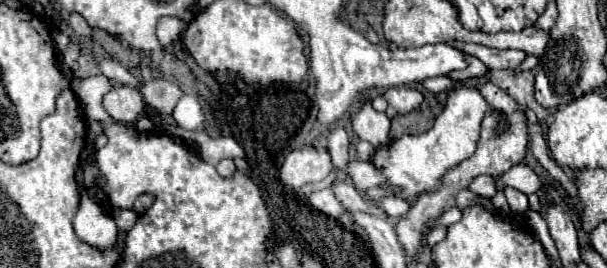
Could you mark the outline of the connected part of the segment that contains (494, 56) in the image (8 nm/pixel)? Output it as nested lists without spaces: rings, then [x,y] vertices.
[[[451,41],[455,47],[465,47],[465,51],[469,51],[469,55],[481,59],[491,71],[493,69],[517,69],[527,53],[525,51],[511,51],[511,49],[491,49],[491,47],[483,47],[483,45],[471,45],[471,43],[457,43]]]

